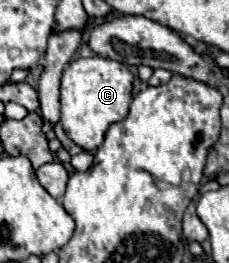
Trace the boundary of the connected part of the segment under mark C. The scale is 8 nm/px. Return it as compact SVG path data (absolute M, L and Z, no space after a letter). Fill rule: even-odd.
M90 56L72 60L64 68L60 86L60 122L66 130L66 136L82 150L94 152L102 144L108 126L128 116L128 106L132 100L132 82L134 74L128 70L128 66L110 58Z

